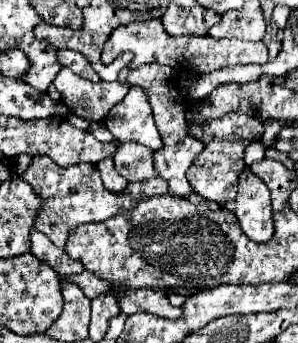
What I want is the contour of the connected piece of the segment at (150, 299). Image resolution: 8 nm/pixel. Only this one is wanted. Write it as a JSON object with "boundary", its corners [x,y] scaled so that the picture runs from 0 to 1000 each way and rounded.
{"boundary":[[[396,843],[403,901],[423,918],[497,907],[557,930],[591,930],[611,918],[611,901],[577,895],[557,872],[557,854],[537,843]]]}

